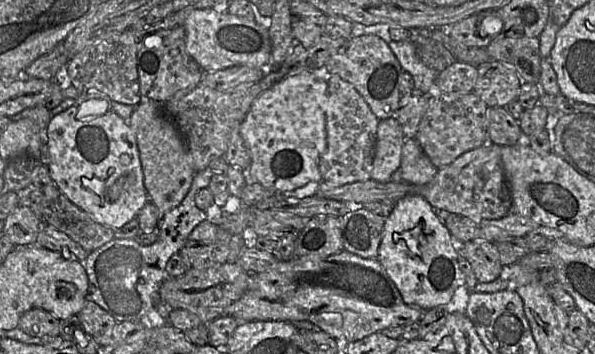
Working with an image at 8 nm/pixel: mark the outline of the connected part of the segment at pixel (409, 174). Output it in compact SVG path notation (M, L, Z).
M406 139L402 149L402 179L412 184L426 184L436 175L438 168L431 162L416 139Z

